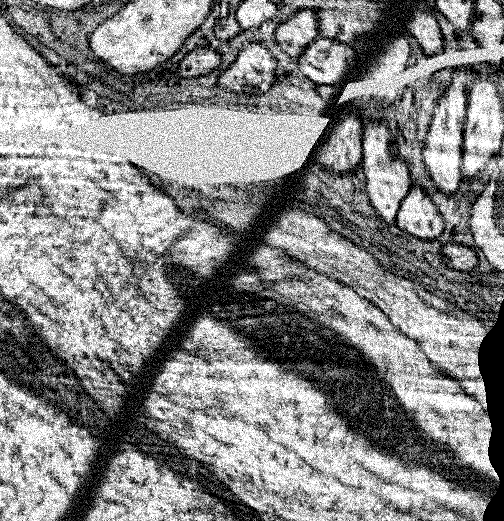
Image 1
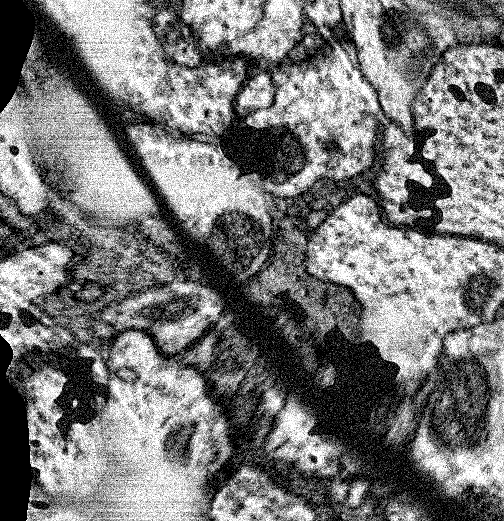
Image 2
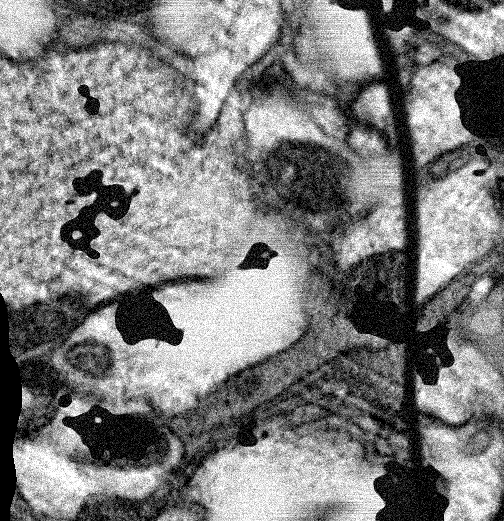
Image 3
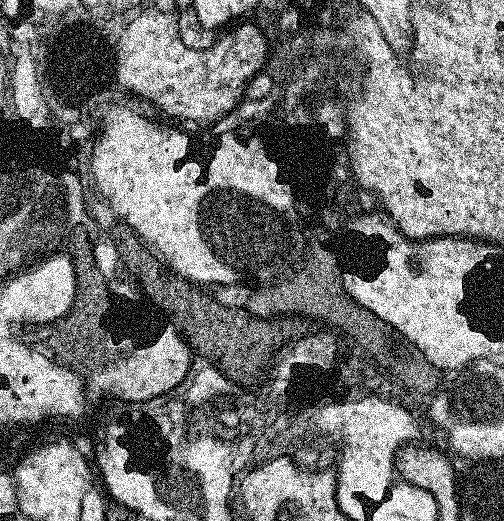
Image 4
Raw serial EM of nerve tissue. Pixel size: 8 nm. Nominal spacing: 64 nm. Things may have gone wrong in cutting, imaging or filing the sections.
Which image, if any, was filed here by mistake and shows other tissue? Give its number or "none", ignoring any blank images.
1

